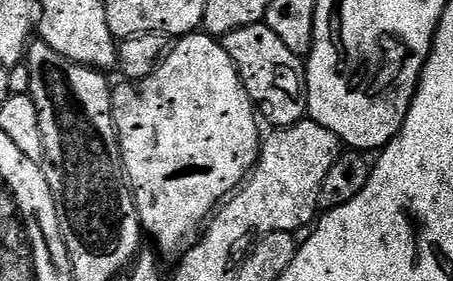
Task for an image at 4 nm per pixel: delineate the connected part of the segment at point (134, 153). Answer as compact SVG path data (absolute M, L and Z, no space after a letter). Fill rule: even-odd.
M192 33L182 36L176 43L179 44L176 47L174 44L166 52L165 58L149 77L138 81L120 82L120 87L116 86L112 90L111 116L115 119L115 133L119 141L119 154L121 156L125 178L131 188L131 197L135 201L135 211L139 215L139 225L149 236L149 239L152 239L159 246L160 252L158 251L158 254L160 256L175 255L174 257L181 257L190 247L194 247L199 242L201 228L210 220L216 208L232 192L243 186L247 176L255 168L255 162L259 160L261 134L259 135L260 120L257 118L255 104L247 96L245 85L241 81L241 77L229 57L229 53L225 53L222 42L218 38L206 33Z

